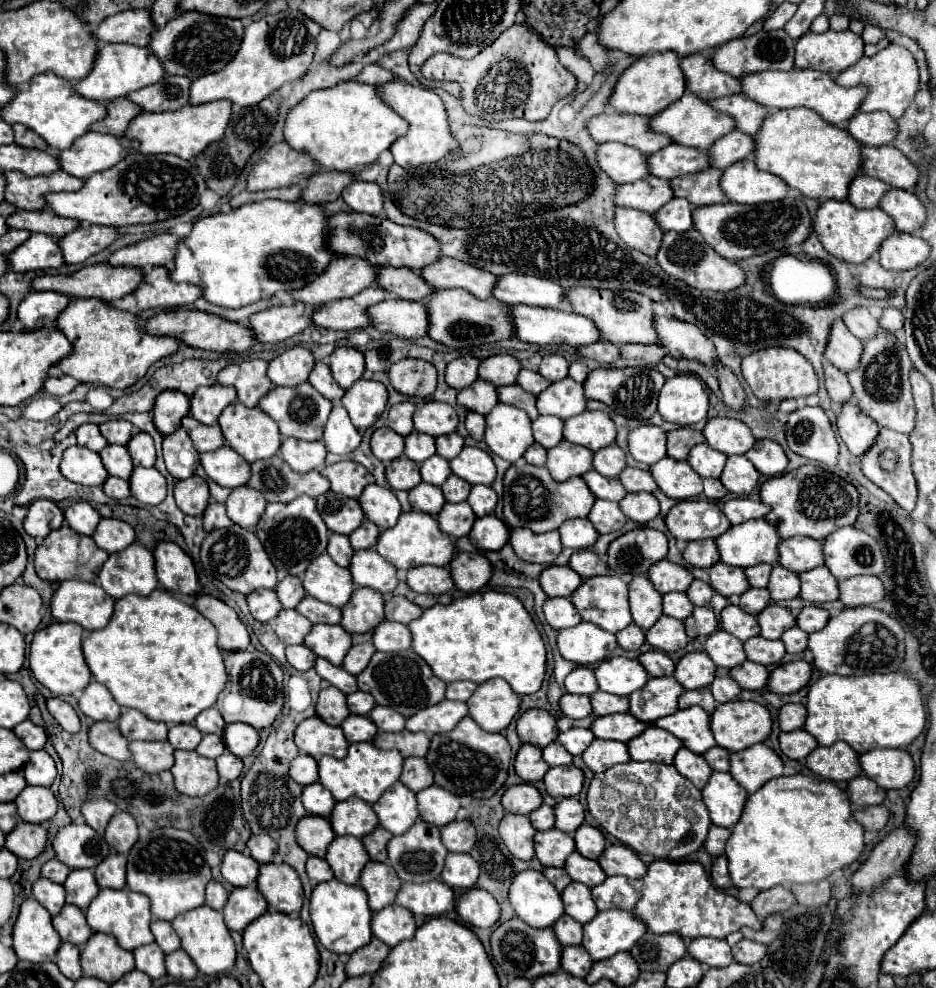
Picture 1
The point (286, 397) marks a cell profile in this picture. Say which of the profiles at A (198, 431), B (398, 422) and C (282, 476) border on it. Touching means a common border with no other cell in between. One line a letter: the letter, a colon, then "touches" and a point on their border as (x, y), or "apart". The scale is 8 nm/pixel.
A: apart
B: apart
C: apart

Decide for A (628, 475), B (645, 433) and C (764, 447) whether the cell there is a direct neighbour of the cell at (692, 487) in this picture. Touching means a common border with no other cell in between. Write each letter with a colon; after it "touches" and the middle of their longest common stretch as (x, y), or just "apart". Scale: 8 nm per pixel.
A: touches (653, 478)
B: touches (657, 460)
C: apart

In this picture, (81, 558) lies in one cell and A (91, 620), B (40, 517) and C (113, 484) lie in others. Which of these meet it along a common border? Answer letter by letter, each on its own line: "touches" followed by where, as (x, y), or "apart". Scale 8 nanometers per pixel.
A: touches (76, 579)
B: touches (51, 531)
C: apart

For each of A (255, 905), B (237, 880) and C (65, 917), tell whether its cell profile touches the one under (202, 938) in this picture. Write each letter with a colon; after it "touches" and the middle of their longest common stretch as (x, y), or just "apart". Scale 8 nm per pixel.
A: touches (224, 921)
B: apart
C: apart

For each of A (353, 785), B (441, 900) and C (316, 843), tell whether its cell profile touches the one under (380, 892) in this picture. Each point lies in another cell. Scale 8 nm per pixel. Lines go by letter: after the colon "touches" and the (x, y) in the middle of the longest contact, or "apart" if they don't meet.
A: apart
B: touches (398, 892)
C: apart

